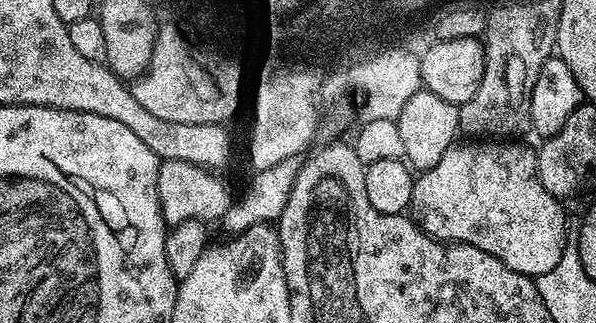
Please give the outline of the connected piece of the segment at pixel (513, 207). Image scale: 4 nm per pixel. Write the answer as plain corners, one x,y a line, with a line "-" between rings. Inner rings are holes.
457,142
446,150
446,154
442,154
442,158
433,168
423,169
415,177
412,185
412,203
411,207
416,208
415,215
418,217
418,223
428,235
441,242
451,242
454,244
473,244
478,246
478,250
486,250
486,254
494,254
494,258
498,258
498,262
502,262
506,266
510,266
510,270
518,270
518,274
526,274
533,278
546,274
547,271
553,270
554,266
558,266
558,262
564,253
565,240
567,238
568,224
564,220
564,212
560,209
561,201
557,197
552,196
546,190
546,186
542,186
540,175
536,172
536,152
528,149
526,145
520,144
524,142
468,142
472,144
463,144

